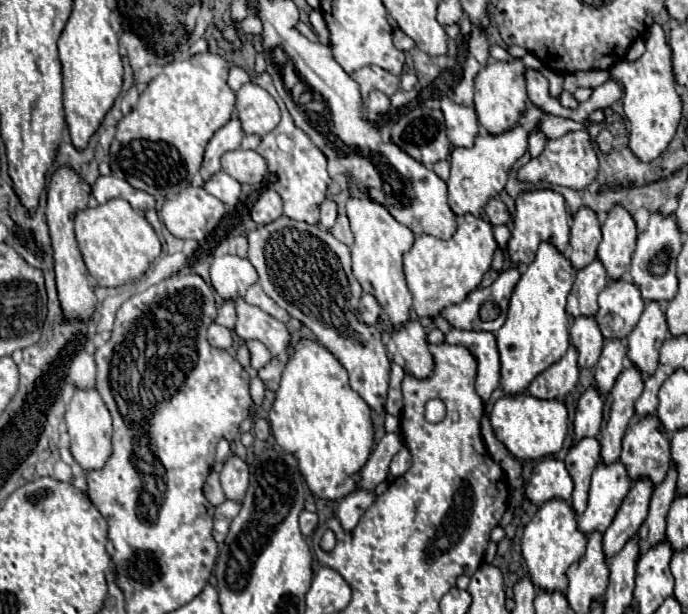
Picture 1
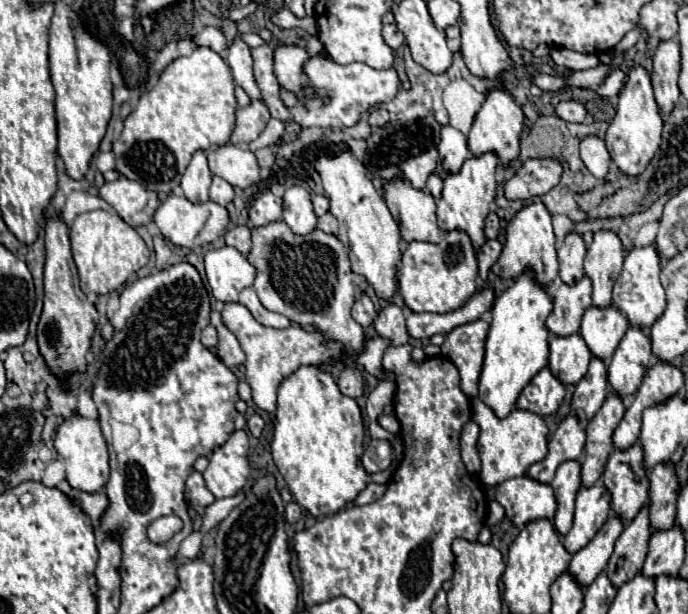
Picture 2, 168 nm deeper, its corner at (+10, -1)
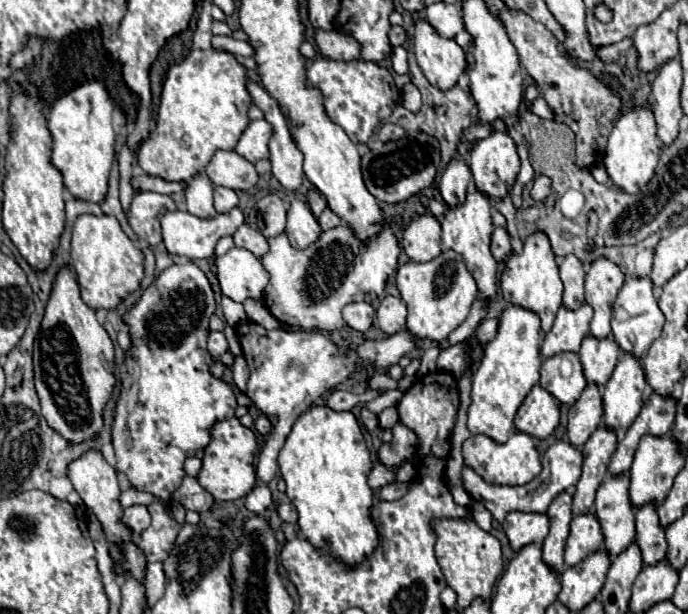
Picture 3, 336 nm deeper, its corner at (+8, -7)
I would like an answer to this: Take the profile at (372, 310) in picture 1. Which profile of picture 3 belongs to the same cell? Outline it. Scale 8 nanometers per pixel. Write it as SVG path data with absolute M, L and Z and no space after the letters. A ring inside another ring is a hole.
M365 301L349 303L343 307L343 319L355 331L367 331L373 323L373 317L375 317L375 309Z

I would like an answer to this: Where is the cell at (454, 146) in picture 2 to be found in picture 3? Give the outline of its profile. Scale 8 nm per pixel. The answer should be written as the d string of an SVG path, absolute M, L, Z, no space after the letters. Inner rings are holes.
M453 159L447 165L447 169L439 181L439 191L441 191L443 201L451 207L451 205L459 205L459 201L463 201L469 185L471 185L471 171L469 171L467 163L463 159Z

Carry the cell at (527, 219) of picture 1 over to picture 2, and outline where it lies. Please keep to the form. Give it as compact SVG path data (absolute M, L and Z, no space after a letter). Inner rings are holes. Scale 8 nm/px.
M541 201L523 205L507 223L507 241L503 245L497 265L501 269L499 275L509 279L515 279L521 271L525 271L525 267L531 267L537 273L537 281L545 287L549 287L549 283L557 277L557 249L555 233L551 227L551 213Z

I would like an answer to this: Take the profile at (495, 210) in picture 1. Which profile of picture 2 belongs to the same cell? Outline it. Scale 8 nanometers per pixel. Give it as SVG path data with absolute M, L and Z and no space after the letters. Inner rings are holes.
M491 211L485 221L485 235L487 235L487 239L495 239L497 233L499 233L499 217L495 211Z

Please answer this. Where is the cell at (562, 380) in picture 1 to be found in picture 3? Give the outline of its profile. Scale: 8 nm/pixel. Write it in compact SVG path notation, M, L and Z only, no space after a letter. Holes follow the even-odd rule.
M535 385L515 415L515 429L533 439L547 439L559 425L557 401L539 385Z

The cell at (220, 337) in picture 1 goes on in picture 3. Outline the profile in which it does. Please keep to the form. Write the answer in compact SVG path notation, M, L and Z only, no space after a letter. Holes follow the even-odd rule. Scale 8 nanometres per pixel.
M209 333L209 353L213 359L219 359L227 351L227 339L223 333Z

